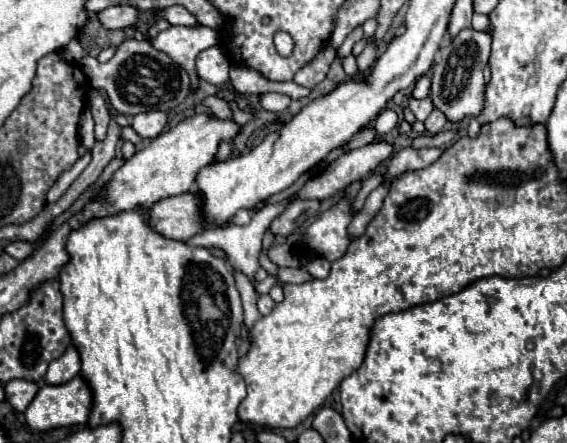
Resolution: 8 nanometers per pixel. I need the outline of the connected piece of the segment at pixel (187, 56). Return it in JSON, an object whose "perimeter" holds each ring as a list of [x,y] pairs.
{"perimeter":[[[204,25],[170,27],[152,39],[152,45],[158,51],[164,51],[168,57],[172,57],[172,61],[176,61],[180,67],[184,67],[190,73],[192,89],[196,89],[198,85],[194,59],[198,57],[200,51],[218,43],[220,43],[220,33]]]}

